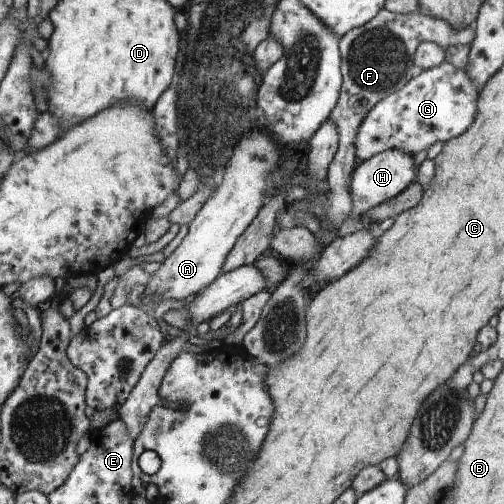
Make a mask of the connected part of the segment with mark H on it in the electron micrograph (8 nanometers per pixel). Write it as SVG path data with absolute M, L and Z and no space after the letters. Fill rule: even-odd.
M387 149L374 154L369 160L363 161L355 170L352 176L352 197L355 212L358 217L364 220L374 206L396 197L413 180L415 166L411 154L399 149Z

